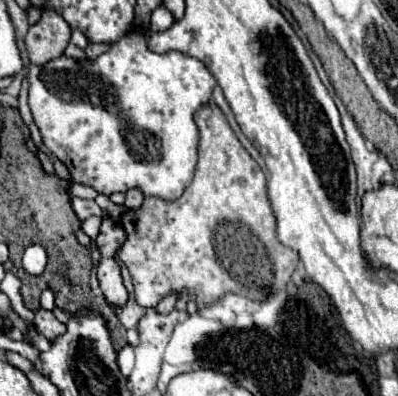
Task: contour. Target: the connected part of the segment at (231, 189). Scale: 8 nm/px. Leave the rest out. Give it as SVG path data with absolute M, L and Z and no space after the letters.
M209 101L197 111L195 123L199 127L199 161L195 177L185 187L183 195L175 201L147 197L137 211L125 211L119 219L127 233L127 241L119 249L117 257L131 273L135 301L141 307L155 307L161 299L167 297L169 291L179 293L181 289L195 293L199 307L227 291L235 291L251 299L261 299L269 287L283 289L299 263L299 255L277 239L275 215L267 197L267 179L261 167L239 143L221 109Z

